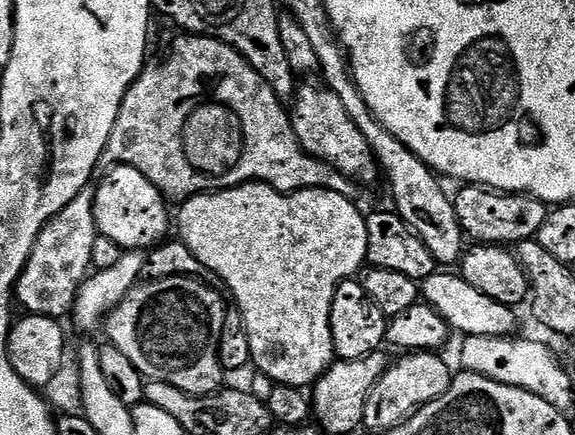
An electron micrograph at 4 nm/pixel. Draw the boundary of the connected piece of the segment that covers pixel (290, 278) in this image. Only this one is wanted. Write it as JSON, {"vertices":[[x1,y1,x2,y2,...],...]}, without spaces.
{"vertices":[[246,182,243,186,232,186,229,190,215,190,212,194,196,194,194,198,186,198,180,203,181,211,176,211,175,214,175,230,178,230,180,241,184,242,187,248,191,248,191,252,199,260,199,264,203,264,205,269,210,270,213,274,214,279,227,291,229,289,228,297,235,301,235,308,241,314,241,319,245,325,245,331,247,332,247,340,251,344,251,362,252,365,256,367,258,371,262,374,266,374,268,378,275,384,280,384,282,386,300,386,302,388,312,387,313,383,317,381,318,378,323,376,323,372,328,366,332,366,335,361,335,355,333,353,333,341,331,340,331,300,335,296,335,288,339,288,341,282,350,281,366,265,367,262,367,224,365,223,366,215,361,214,359,207,353,203,354,199,352,197,340,194,339,192,331,192,330,190,295,190,292,194,282,194,280,190,266,186,264,182]]}

